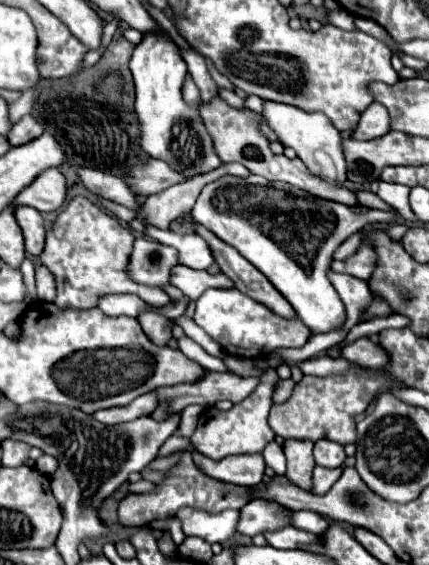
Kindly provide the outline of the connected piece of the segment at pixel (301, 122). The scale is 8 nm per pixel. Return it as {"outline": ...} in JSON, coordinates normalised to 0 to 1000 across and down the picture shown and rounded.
{"outline":[[[615,179],[615,200],[620,218],[629,218],[629,228],[639,228],[662,253],[662,260],[681,260],[690,274],[713,288],[713,296],[741,310],[746,317],[760,317],[765,324],[797,327],[807,313],[807,278],[797,264],[797,239],[793,232],[769,218],[769,211],[751,200],[718,200],[685,186]]]}

